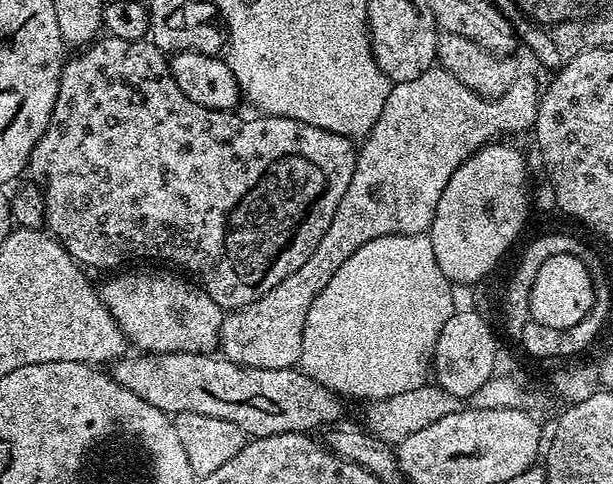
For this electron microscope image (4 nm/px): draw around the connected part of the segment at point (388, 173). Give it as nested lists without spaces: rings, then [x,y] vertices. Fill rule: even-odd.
[[[432,65],[427,71],[404,83],[395,83],[387,92],[387,100],[377,117],[377,121],[367,132],[355,157],[353,177],[345,197],[337,205],[337,213],[317,249],[285,281],[278,283],[265,297],[261,297],[248,307],[232,310],[224,318],[221,336],[221,351],[229,361],[243,367],[261,369],[281,369],[295,367],[303,353],[303,330],[307,324],[307,314],[317,296],[336,282],[341,265],[353,257],[361,245],[386,235],[421,235],[435,220],[435,210],[443,196],[449,177],[460,167],[469,155],[480,147],[490,144],[496,137],[515,135],[518,131],[530,132],[539,112],[541,87],[529,76],[520,74],[509,85],[500,99],[483,99],[474,95],[465,85],[448,71]]]

